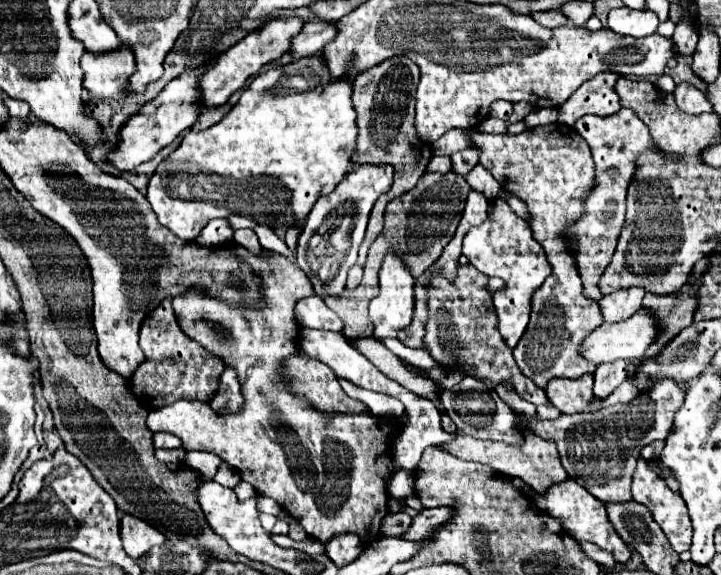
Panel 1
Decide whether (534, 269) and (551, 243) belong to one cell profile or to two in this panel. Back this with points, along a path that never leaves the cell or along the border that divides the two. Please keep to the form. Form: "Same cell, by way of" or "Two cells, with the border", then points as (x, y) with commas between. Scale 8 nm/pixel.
Two cells, with the border (516, 347), (526, 332), (530, 320), (533, 294), (551, 275), (551, 265), (548, 263), (546, 252), (542, 249), (540, 243), (532, 237), (526, 217)

